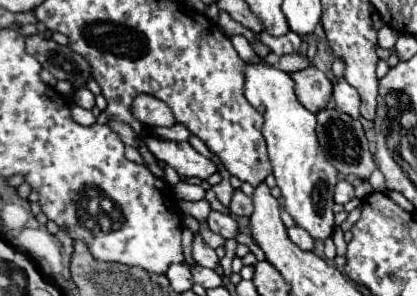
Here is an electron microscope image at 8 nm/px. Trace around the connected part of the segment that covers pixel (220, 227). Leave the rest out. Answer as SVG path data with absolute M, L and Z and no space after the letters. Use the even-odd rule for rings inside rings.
M211 210L211 212L209 212L207 222L209 222L209 228L211 228L215 234L223 236L225 240L231 240L231 238L235 240L235 238L237 238L237 234L241 232L239 224L237 224L231 216L223 216L223 214L215 212L215 210Z

